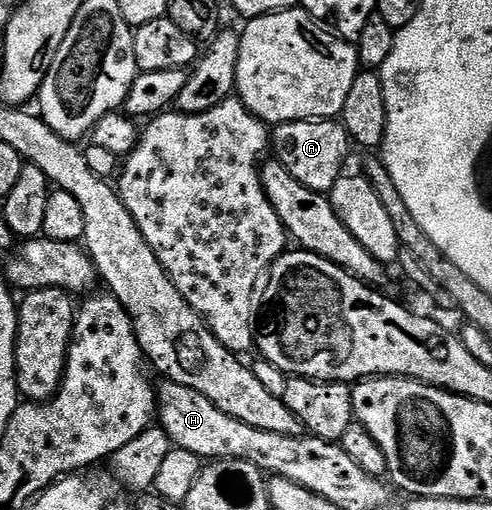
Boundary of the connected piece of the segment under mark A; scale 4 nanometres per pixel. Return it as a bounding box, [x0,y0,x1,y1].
[270,120,350,195]

